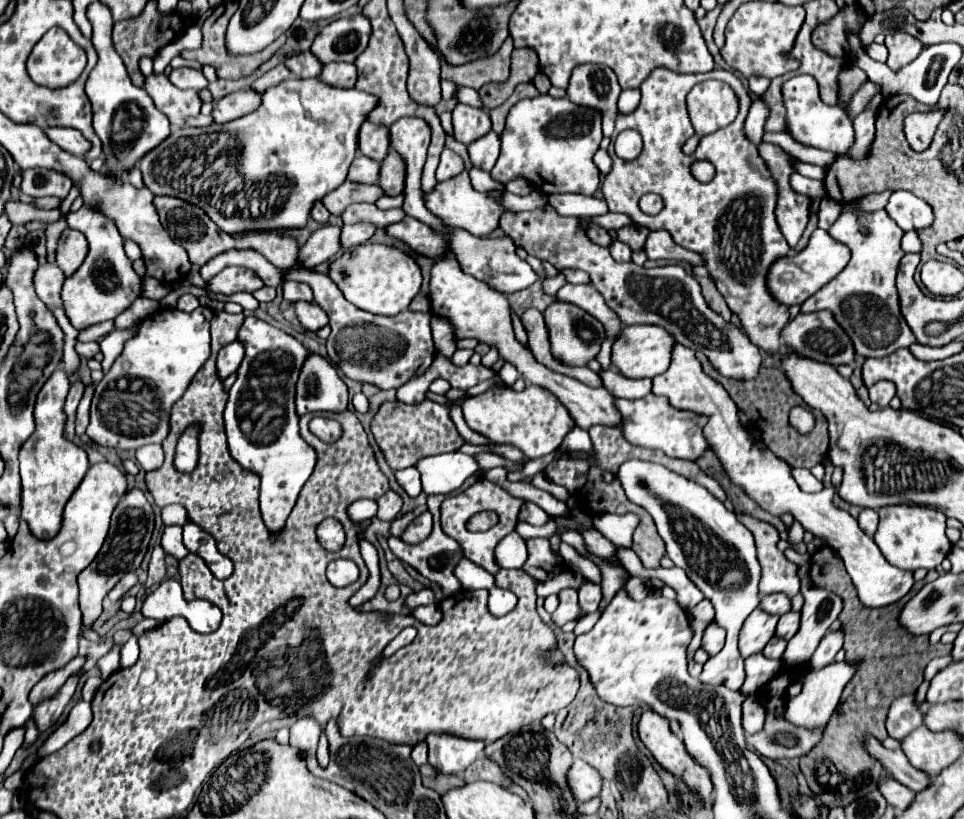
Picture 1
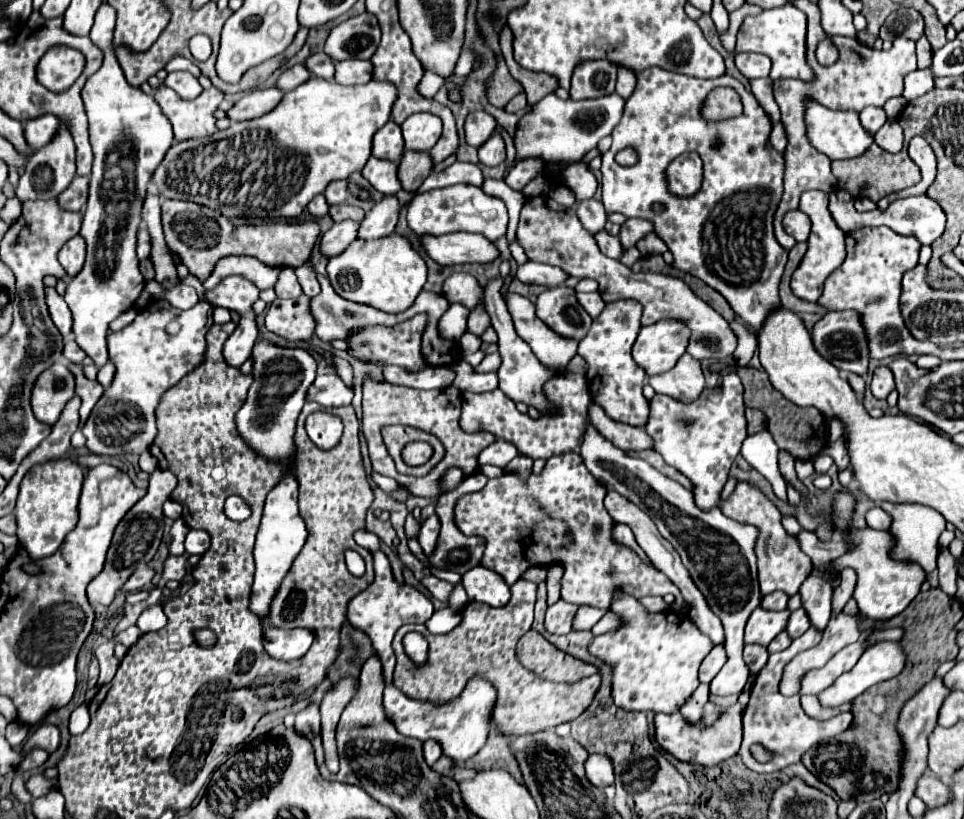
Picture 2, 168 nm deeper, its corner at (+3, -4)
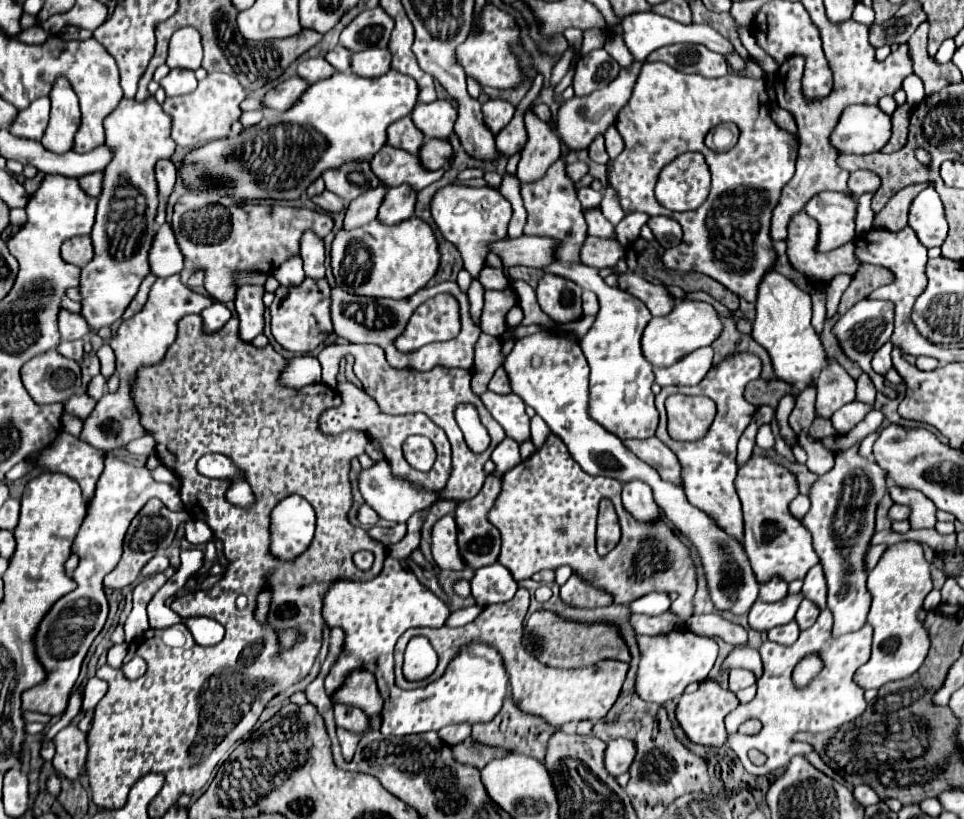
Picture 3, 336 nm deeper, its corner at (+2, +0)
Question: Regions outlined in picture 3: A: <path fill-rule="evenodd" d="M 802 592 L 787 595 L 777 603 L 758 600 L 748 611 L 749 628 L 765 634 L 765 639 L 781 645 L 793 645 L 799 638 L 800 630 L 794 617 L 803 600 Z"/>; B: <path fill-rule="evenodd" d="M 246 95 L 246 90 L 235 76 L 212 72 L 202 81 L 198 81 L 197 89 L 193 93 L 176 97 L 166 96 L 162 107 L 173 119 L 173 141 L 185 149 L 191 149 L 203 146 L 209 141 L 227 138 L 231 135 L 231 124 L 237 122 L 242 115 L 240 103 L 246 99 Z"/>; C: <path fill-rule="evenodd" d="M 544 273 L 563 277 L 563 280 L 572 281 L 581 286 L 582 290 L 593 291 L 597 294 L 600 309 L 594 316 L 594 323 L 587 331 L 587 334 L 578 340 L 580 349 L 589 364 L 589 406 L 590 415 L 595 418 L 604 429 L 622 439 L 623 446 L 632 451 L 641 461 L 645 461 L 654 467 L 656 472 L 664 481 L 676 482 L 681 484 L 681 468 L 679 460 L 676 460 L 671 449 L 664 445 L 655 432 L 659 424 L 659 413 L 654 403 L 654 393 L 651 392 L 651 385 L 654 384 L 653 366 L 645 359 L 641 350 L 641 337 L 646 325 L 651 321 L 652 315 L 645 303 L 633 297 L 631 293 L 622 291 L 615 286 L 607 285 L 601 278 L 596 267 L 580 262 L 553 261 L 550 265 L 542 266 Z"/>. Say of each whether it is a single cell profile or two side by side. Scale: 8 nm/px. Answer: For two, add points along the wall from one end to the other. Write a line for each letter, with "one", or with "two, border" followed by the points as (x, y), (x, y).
A: two, border (793, 620), (775, 626), (764, 633)
B: one
C: two, border (654, 436), (651, 435), (644, 438), (631, 437), (622, 440)

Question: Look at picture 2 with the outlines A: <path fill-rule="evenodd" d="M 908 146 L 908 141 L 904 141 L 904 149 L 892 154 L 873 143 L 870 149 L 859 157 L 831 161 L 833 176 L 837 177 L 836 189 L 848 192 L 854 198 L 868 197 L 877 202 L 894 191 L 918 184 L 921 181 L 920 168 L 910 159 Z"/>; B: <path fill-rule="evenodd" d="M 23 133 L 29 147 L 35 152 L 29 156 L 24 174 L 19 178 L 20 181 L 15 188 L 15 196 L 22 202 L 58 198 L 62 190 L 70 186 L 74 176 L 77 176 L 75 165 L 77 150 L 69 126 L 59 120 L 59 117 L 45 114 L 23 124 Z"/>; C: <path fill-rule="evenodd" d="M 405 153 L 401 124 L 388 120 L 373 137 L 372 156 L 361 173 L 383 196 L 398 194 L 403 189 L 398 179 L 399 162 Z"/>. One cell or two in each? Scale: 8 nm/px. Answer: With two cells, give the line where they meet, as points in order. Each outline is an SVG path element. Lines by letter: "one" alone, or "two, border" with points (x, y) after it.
A: one
B: two, border (60, 120), (51, 139), (35, 150)
C: two, border (372, 156), (385, 158), (398, 162)

